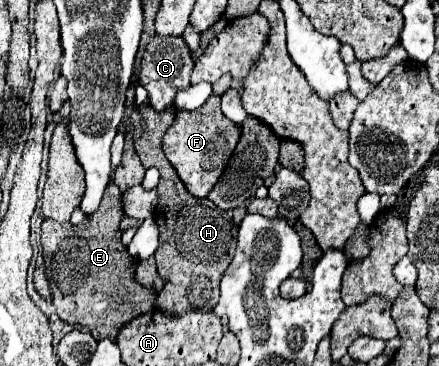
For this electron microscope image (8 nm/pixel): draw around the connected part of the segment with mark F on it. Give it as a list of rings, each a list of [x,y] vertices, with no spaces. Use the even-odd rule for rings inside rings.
[[[212,94],[204,106],[194,112],[176,112],[172,126],[162,138],[166,158],[176,168],[188,192],[196,198],[206,198],[220,180],[236,144],[240,140],[240,126],[228,120],[220,110],[220,96]]]

